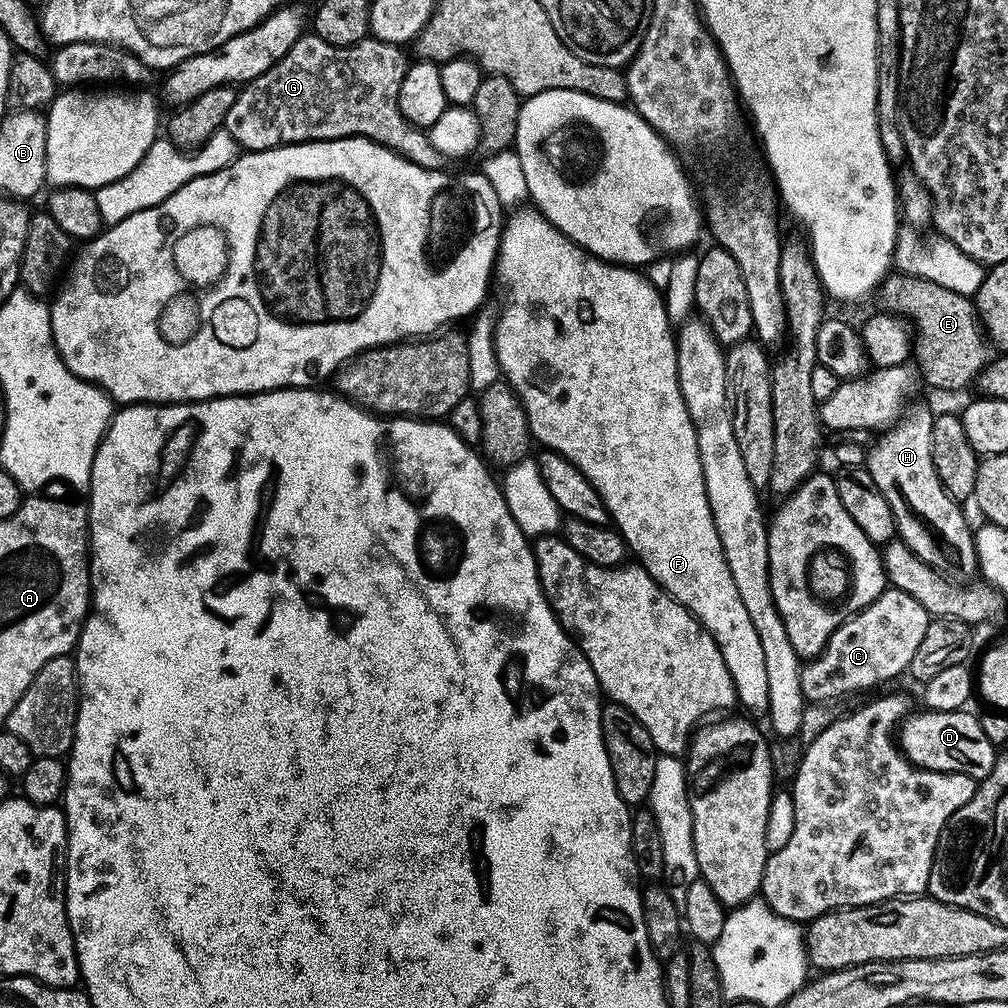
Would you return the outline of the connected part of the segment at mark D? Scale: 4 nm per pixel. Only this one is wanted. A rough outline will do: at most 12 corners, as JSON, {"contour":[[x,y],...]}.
{"contour":[[924,710],[898,732],[925,772],[990,778],[998,748],[979,715]]}

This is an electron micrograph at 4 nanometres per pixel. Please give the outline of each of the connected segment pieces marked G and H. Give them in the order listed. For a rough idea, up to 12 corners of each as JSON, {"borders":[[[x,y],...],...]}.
{"borders":[[[305,34],[237,95],[245,153],[372,140],[444,172],[401,45]],[[909,407],[866,452],[899,539],[975,573],[978,541],[934,470],[934,422]]]}

